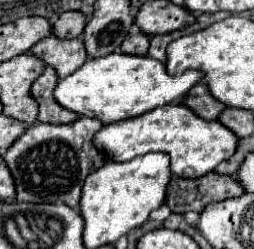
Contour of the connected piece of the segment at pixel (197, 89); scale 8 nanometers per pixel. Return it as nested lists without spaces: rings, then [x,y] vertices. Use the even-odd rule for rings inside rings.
[[[198,83],[190,89],[190,95],[186,95],[186,99],[182,99],[184,105],[192,107],[196,115],[200,115],[202,119],[218,119],[220,113],[226,109],[224,103],[220,103],[218,99],[212,97],[210,89],[206,83]]]

